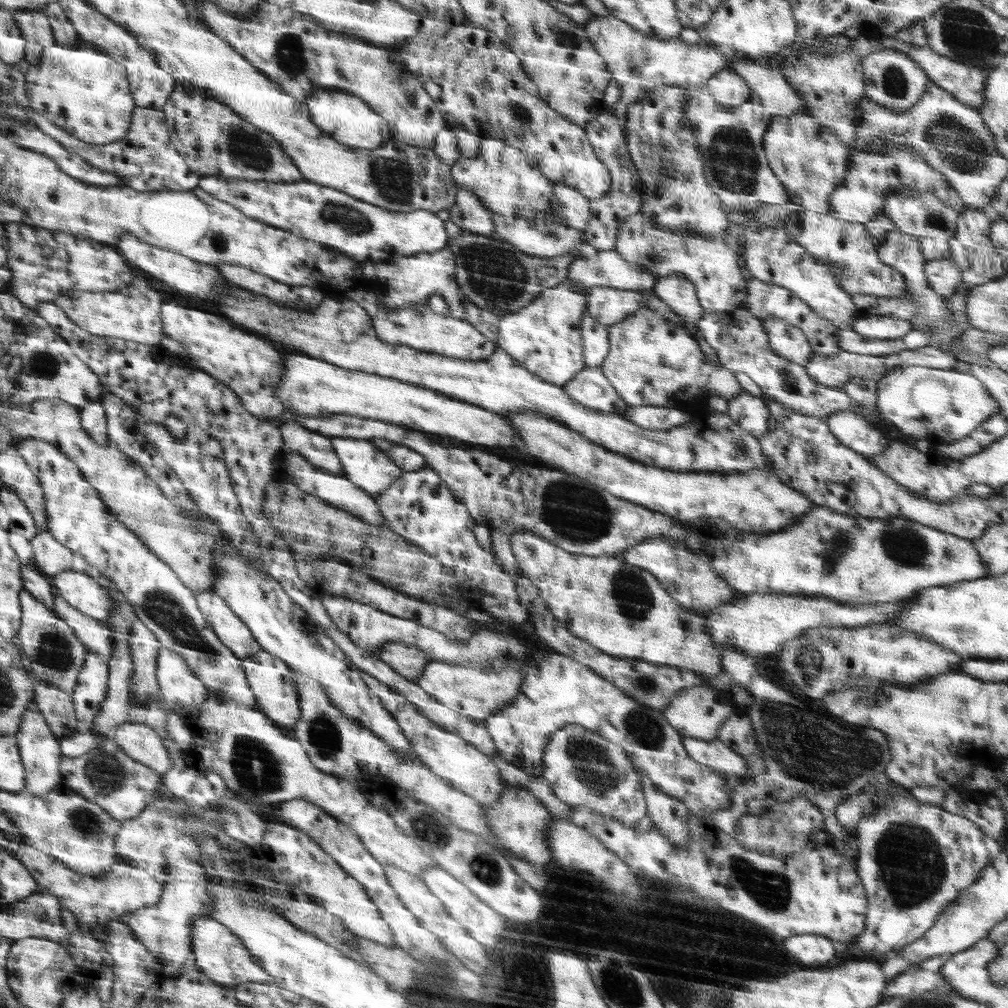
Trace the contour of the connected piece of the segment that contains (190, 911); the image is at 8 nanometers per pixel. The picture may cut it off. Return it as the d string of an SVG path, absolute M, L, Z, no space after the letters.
M170 881L164 884L158 904L122 914L120 919L131 927L131 933L136 940L144 944L155 958L156 966L160 966L160 974L166 978L176 978L182 972L180 966L188 966L192 954L193 920L197 916L212 917L211 912L213 912L213 896L206 884Z

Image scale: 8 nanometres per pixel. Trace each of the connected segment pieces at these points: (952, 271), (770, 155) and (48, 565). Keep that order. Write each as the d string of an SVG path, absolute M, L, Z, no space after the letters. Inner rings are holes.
M952 256L950 259L926 262L923 273L930 289L944 298L952 296L963 282L961 270L952 260Z
M806 113L771 118L763 140L769 167L781 180L789 200L800 204L804 210L827 213L830 194L835 186L843 183L854 150L848 149L832 130L818 124Z
M48 531L38 533L30 540L34 550L34 566L45 575L57 575L72 570L73 556L70 547L58 542Z

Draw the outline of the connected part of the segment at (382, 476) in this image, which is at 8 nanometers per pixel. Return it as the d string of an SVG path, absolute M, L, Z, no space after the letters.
M334 438L332 446L345 477L369 495L388 491L404 472L385 452L378 450L374 442Z

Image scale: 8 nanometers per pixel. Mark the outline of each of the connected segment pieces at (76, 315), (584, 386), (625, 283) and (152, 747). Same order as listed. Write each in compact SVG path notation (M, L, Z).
M134 278L134 286L118 292L62 292L52 302L69 315L78 326L99 337L118 337L152 346L164 337L164 323L160 322L158 292L144 280Z
M585 367L562 386L578 403L605 413L624 414L630 404L616 391L601 367Z
M590 244L586 246L584 260L576 259L569 266L568 279L581 282L588 289L602 286L634 291L650 291L658 280L643 268L626 262L617 250L593 255Z
M143 722L125 723L114 730L114 741L122 751L145 763L160 776L173 768L173 758L159 734Z

